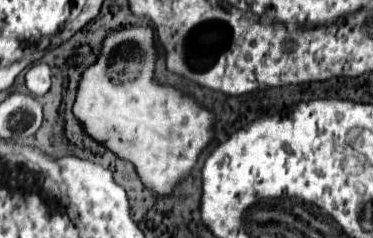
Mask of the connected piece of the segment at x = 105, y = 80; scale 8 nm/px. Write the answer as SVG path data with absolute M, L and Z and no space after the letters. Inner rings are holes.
M130 25L110 31L102 41L102 49L92 65L88 65L78 83L76 101L72 113L82 125L82 131L110 149L116 157L134 165L142 185L154 195L170 195L180 181L184 181L194 169L202 149L214 139L214 115L200 103L194 103L192 95L184 95L176 87L154 83L154 67L158 51L154 45L154 31L148 25Z

